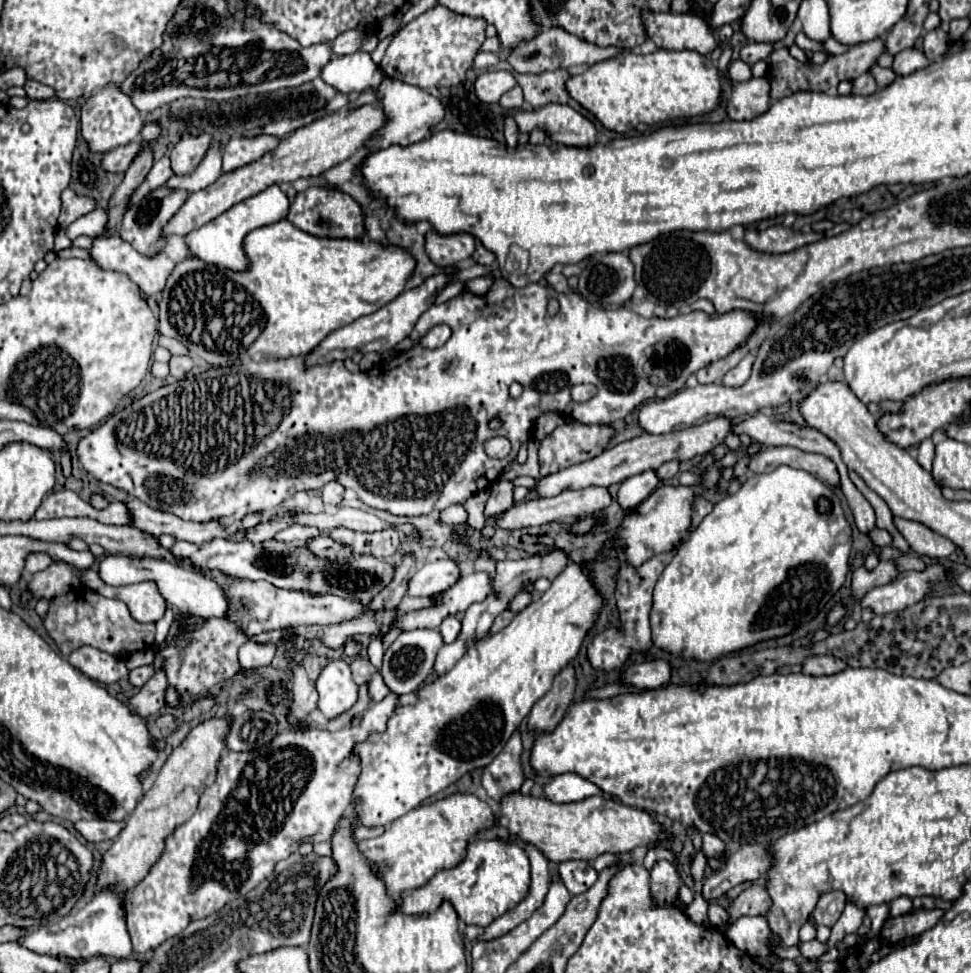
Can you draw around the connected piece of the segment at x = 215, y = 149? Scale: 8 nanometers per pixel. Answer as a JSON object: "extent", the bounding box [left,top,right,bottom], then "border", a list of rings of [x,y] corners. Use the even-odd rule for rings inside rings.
{"extent":[165,139,223,193],"border":[[[211,139],[209,149],[205,153],[205,159],[195,169],[195,173],[193,175],[185,175],[185,177],[171,177],[165,183],[165,187],[167,189],[183,189],[187,193],[195,193],[195,191],[201,191],[201,189],[209,187],[223,173],[221,171],[221,157],[223,157],[221,139]]]}

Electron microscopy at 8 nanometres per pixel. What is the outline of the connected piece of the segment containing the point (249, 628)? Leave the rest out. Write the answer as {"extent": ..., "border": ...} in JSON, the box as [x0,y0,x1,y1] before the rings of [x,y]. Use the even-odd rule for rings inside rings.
{"extent":[205,571,365,637],"border":[[[205,571],[205,575],[217,579],[217,583],[223,585],[231,599],[231,609],[229,609],[229,621],[241,623],[241,629],[251,637],[261,631],[271,631],[279,627],[289,627],[289,625],[325,625],[325,623],[339,623],[345,619],[353,619],[365,611],[363,605],[341,599],[335,595],[325,595],[325,597],[309,597],[299,591],[285,591],[277,589],[275,585],[269,585],[267,581],[235,581],[229,579],[217,571]]]}

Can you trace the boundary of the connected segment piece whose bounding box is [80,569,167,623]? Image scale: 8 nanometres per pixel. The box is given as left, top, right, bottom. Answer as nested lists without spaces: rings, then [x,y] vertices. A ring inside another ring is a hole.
[[[95,569],[85,571],[80,578],[83,585],[87,585],[89,589],[97,591],[103,597],[111,597],[111,599],[121,599],[129,611],[131,617],[139,623],[155,623],[163,617],[167,603],[163,599],[163,595],[159,593],[157,585],[153,583],[137,583],[137,585],[125,585],[125,587],[111,587],[105,585],[99,577],[99,573]]]

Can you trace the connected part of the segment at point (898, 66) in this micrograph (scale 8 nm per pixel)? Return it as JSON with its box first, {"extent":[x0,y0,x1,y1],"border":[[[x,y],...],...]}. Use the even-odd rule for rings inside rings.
{"extent":[893,47,929,75],"border":[[[911,47],[911,49],[903,49],[901,53],[895,55],[895,61],[893,61],[893,71],[897,75],[909,75],[917,69],[923,69],[929,65],[929,59],[923,55],[923,51]]]}

